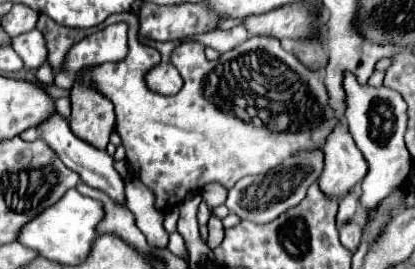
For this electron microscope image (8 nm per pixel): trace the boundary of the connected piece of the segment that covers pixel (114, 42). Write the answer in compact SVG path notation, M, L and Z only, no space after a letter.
M110 25L102 31L96 31L84 37L80 43L70 47L66 53L66 71L54 71L54 83L62 89L72 87L74 71L80 71L88 65L100 65L108 61L120 61L126 55L126 25Z

